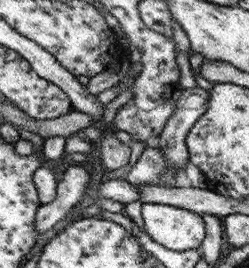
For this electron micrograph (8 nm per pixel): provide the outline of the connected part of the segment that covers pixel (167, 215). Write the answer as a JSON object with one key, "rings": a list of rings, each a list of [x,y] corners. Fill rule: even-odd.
{"rings":[[[143,203],[141,217],[148,237],[172,251],[197,249],[204,239],[201,214],[160,203]]]}

